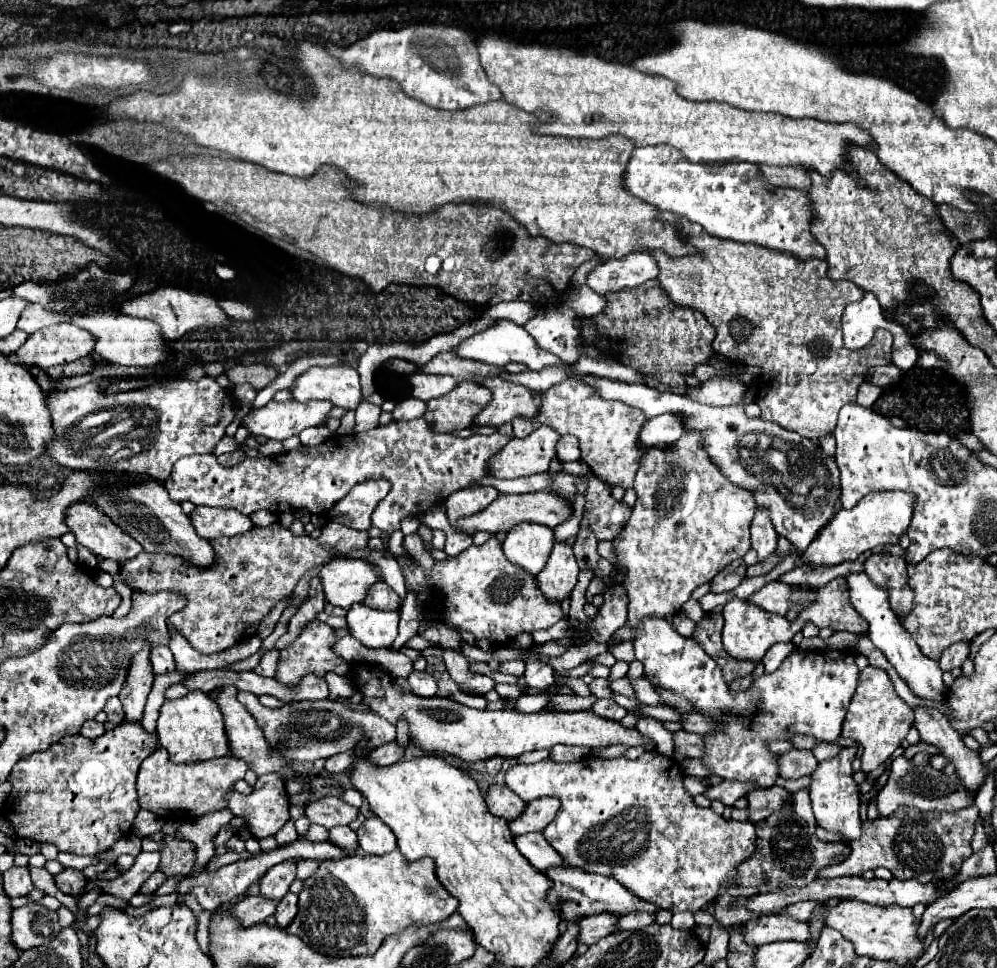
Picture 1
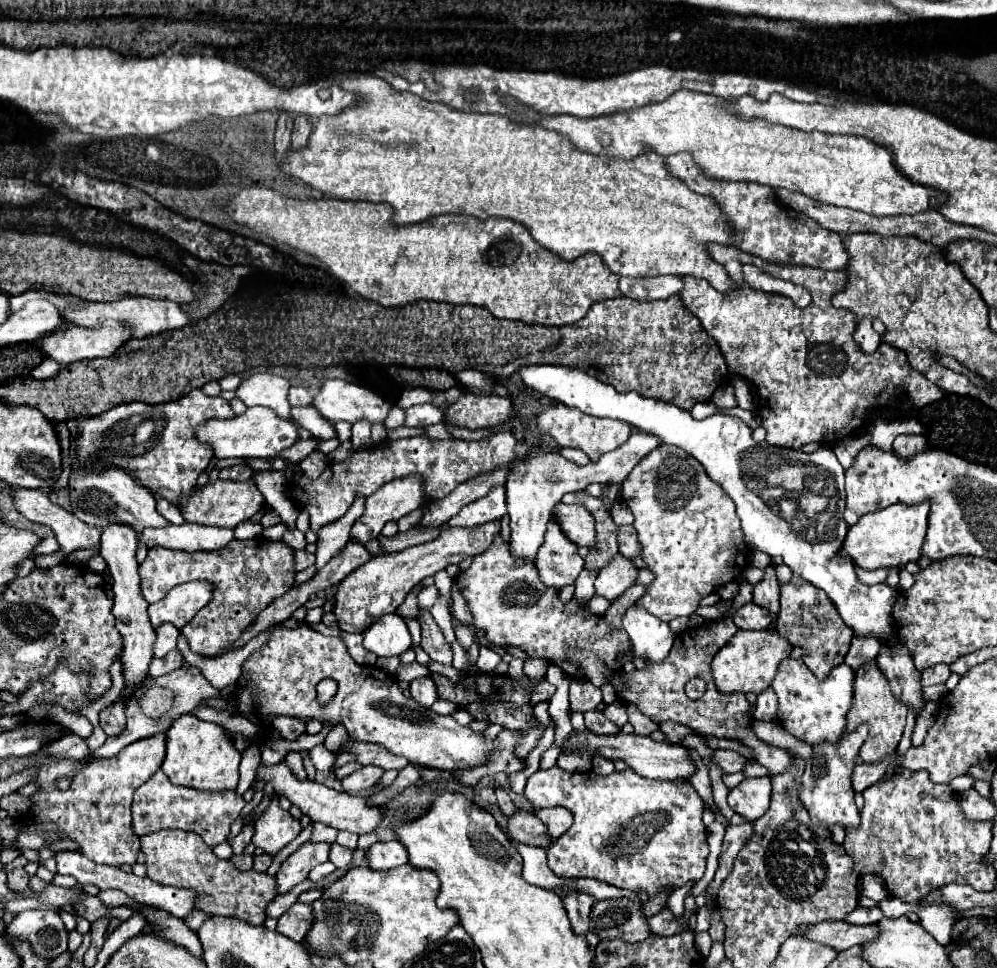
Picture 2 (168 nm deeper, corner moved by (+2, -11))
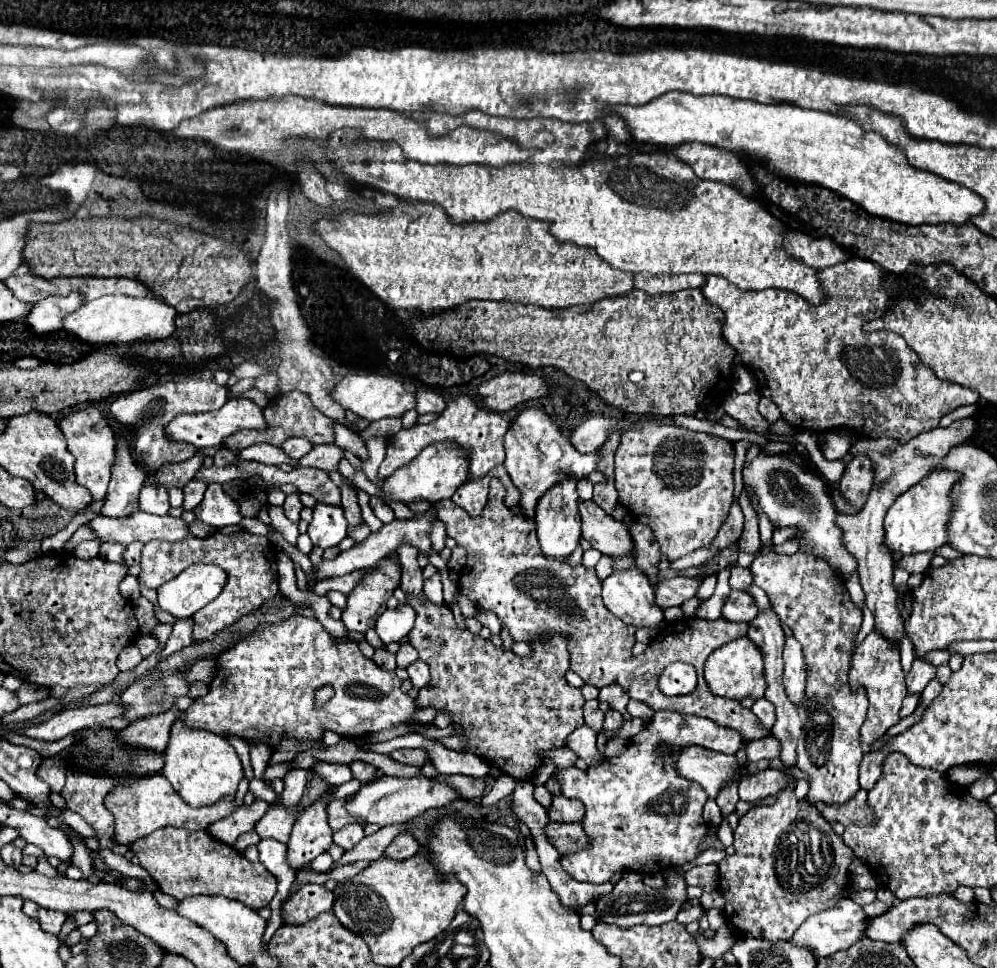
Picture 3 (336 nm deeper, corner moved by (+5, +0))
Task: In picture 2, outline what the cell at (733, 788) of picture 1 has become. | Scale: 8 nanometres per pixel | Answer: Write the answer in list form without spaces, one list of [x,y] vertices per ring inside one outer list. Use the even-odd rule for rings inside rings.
[[[748,777],[728,793],[728,805],[746,821],[756,821],[770,807],[770,793],[770,777]]]

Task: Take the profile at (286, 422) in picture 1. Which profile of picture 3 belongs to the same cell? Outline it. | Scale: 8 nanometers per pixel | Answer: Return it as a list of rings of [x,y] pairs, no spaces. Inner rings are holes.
[[[229,398],[225,402],[223,408],[219,408],[217,412],[203,412],[203,414],[181,414],[177,416],[167,428],[165,432],[177,440],[177,442],[189,442],[197,448],[215,448],[221,446],[221,442],[231,436],[237,430],[265,430],[269,428],[269,424],[265,424],[265,416],[263,416],[263,408],[259,408],[253,400],[249,398]]]

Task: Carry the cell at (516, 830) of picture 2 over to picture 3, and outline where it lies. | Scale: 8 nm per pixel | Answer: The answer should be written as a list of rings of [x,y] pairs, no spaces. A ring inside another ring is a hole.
[[[549,822],[545,826],[545,836],[547,836],[549,844],[553,848],[557,848],[561,854],[579,852],[581,848],[585,848],[585,842],[587,842],[587,836],[579,822],[575,822],[575,824]]]

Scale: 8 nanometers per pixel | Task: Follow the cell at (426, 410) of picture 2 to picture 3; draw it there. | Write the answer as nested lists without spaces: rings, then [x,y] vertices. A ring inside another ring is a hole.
[[[419,390],[417,394],[417,414],[427,414],[427,412],[443,412],[445,402],[443,396],[433,392],[433,390]]]

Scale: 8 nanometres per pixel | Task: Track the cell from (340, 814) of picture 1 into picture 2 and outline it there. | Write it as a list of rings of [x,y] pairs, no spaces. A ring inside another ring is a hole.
[[[340,831],[336,843],[342,845],[342,847],[346,847],[346,849],[352,849],[352,851],[354,851],[356,845],[358,845],[358,837],[352,835],[352,833],[348,833],[348,831]]]

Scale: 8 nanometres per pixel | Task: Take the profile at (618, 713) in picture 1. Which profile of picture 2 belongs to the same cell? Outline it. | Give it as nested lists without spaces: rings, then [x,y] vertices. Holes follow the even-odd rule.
[[[588,711],[588,713],[584,713],[584,721],[586,721],[586,729],[590,733],[596,733],[596,735],[616,735],[620,731],[600,711]]]

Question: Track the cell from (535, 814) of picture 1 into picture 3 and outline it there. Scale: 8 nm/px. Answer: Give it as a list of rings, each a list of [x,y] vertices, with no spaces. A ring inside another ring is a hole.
[[[553,796],[551,808],[547,810],[547,816],[553,822],[581,822],[583,814],[585,814],[583,804],[579,800],[565,796]]]

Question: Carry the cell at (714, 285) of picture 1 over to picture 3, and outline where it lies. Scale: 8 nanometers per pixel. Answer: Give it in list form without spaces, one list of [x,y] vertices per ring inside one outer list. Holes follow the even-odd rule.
[[[849,258],[847,262],[819,270],[819,284],[825,300],[815,306],[787,290],[743,292],[719,276],[705,276],[703,296],[725,312],[723,336],[741,356],[741,362],[755,374],[759,392],[767,394],[781,410],[781,418],[795,430],[827,432],[833,428],[853,428],[859,436],[891,436],[901,442],[937,428],[939,420],[963,404],[975,404],[979,394],[957,386],[949,380],[939,380],[935,372],[919,362],[919,356],[905,344],[899,334],[863,332],[863,322],[879,318],[889,308],[889,296],[883,290],[881,266]]]

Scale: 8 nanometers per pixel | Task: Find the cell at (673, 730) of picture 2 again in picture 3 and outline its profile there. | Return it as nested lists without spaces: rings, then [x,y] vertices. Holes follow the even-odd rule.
[[[661,710],[661,712],[655,712],[655,716],[645,726],[645,730],[639,732],[629,742],[627,750],[621,756],[603,760],[599,766],[591,766],[587,770],[579,770],[575,766],[557,770],[555,780],[559,782],[561,794],[567,798],[577,798],[585,804],[585,816],[581,820],[581,826],[587,834],[587,846],[577,854],[561,856],[563,870],[569,872],[575,880],[603,884],[615,872],[621,872],[621,870],[637,872],[637,874],[659,874],[665,868],[683,866],[685,862],[691,862],[699,856],[699,846],[705,842],[705,836],[707,836],[707,826],[701,812],[709,796],[697,782],[681,778],[673,768],[673,760],[655,758],[655,748],[659,744],[669,744],[671,748],[679,748],[683,744],[699,744],[715,752],[735,754],[741,748],[741,736],[739,732],[731,728],[723,728],[707,718]]]

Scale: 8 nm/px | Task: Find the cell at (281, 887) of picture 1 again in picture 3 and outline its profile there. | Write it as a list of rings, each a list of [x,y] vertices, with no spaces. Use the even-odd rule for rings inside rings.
[[[315,802],[297,818],[291,840],[287,842],[287,864],[293,870],[305,868],[321,852],[327,852],[333,844],[333,830],[327,824],[327,804]]]

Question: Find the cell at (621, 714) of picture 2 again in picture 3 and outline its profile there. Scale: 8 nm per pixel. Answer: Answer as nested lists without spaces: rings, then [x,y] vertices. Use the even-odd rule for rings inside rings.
[[[611,708],[611,710],[605,714],[605,724],[603,724],[603,728],[605,728],[605,730],[617,730],[621,724],[623,724],[621,712],[617,712],[617,710]]]

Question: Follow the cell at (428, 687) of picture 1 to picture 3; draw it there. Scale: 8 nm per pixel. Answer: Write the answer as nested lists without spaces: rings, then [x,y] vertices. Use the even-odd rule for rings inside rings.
[[[417,660],[417,662],[413,662],[409,668],[407,668],[407,672],[409,672],[409,680],[413,682],[413,686],[419,690],[419,688],[423,688],[425,684],[429,684],[429,666],[423,662],[423,660]]]

